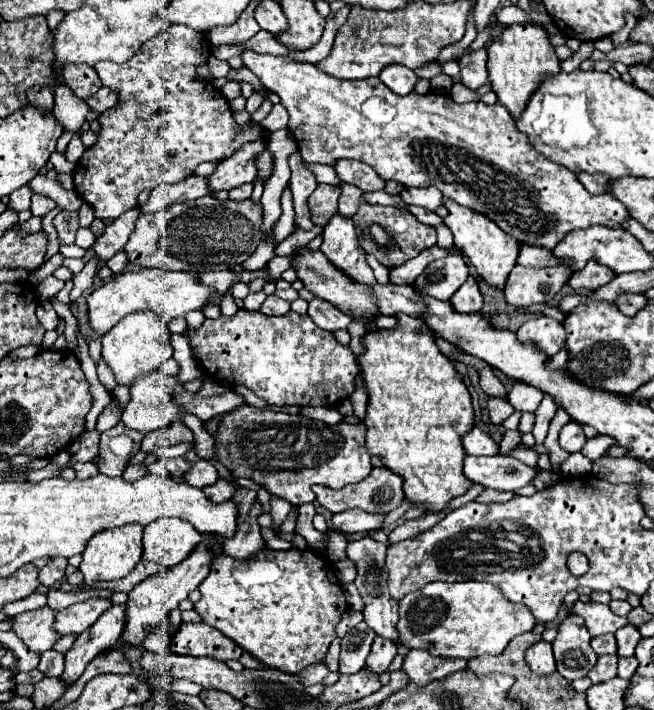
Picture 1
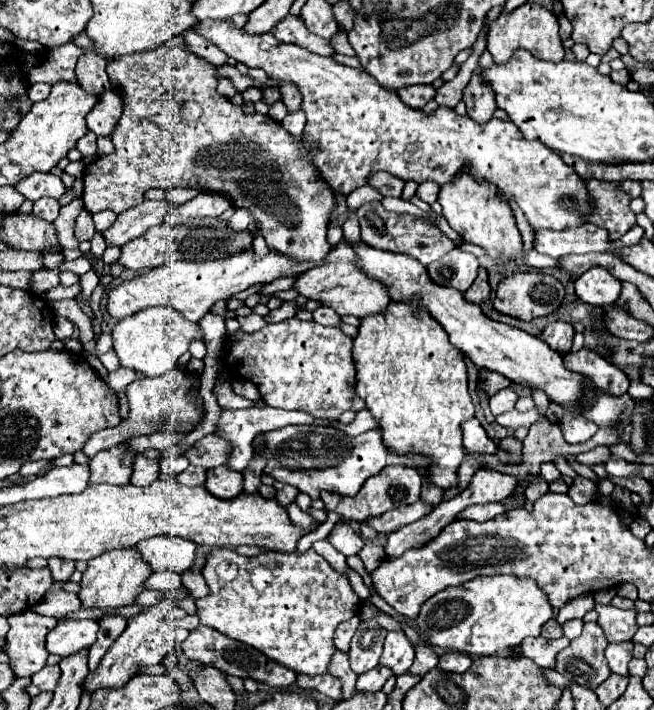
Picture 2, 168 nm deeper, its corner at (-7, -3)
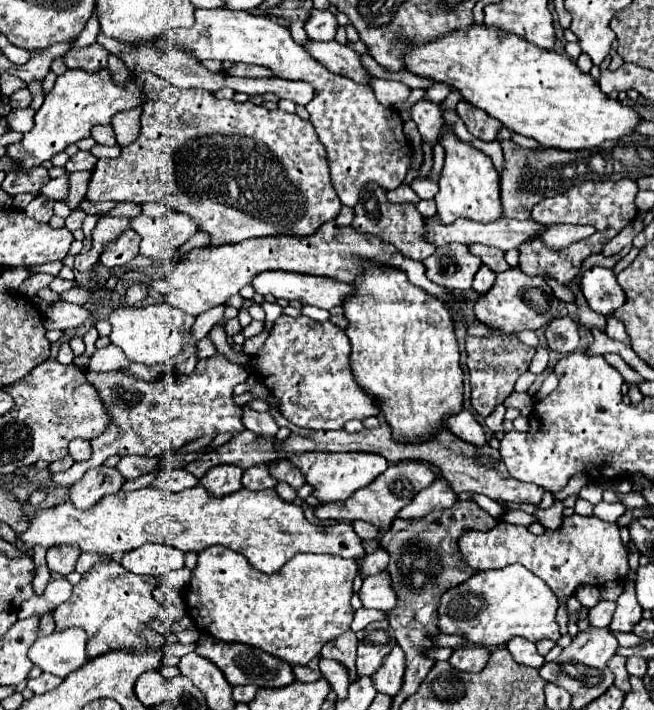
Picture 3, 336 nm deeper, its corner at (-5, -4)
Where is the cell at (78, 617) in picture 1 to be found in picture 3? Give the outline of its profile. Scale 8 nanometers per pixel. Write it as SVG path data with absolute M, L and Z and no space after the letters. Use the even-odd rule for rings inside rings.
M69 627L65 631L39 637L29 649L29 659L45 673L67 677L89 661L85 655L85 631Z

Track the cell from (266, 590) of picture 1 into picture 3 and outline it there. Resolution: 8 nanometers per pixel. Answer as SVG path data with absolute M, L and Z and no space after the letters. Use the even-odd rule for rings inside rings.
M207 547L205 551L199 553L199 561L197 561L197 567L193 569L191 573L191 581L187 585L187 591L185 591L185 605L191 613L195 615L189 615L191 619L195 619L195 625L199 631L205 631L209 633L211 637L219 639L219 641L229 641L229 643L245 643L245 645L251 645L251 647L257 647L261 651L267 651L269 655L273 657L279 657L283 661L287 661L289 665L307 665L311 659L319 657L321 655L321 647L335 639L337 635L345 633L353 621L353 607L351 607L351 595L353 595L353 579L355 579L355 573L357 573L357 563L353 559L341 559L341 557L333 557L333 555L309 555L309 553L301 553L301 555L295 555L289 563L285 563L285 567L281 571L277 571L277 575L265 575L263 571L257 571L245 557L241 557L241 553L235 553L235 551L229 551L227 547Z

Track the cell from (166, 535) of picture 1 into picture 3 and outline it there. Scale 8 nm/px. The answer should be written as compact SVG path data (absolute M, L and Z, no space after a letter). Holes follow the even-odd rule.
M147 543L145 547L129 551L123 555L121 565L127 567L127 571L137 573L137 575L153 575L161 577L163 573L183 569L185 563L185 553L177 551L175 547L165 547L165 545L153 545Z

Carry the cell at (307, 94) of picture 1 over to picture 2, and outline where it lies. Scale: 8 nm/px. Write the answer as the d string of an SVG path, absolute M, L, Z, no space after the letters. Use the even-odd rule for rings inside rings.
M211 20L211 22L197 22L193 26L197 34L213 42L219 50L223 50L229 58L235 58L237 62L243 62L249 68L263 68L269 78L275 78L279 82L293 82L299 86L303 94L301 108L307 114L307 126L305 126L305 140L309 144L319 144L319 150L313 152L315 164L319 172L323 174L325 182L345 196L349 196L355 188L361 188L367 184L369 176L375 172L389 172L401 180L415 180L415 182L427 182L433 180L437 184L451 182L455 174L463 166L471 166L473 178L489 180L493 182L505 200L513 198L517 206L523 210L525 218L529 220L531 228L551 228L551 230L563 230L567 226L583 224L589 214L589 194L581 182L581 178L567 166L559 154L543 146L541 142L529 142L519 134L519 128L511 120L497 120L479 126L477 122L471 122L467 116L457 116L451 108L437 108L435 114L425 116L421 110L407 110L403 102L399 102L399 96L375 82L373 76L369 76L363 70L349 68L343 64L337 64L333 58L319 58L317 54L311 54L295 44L279 42L271 32L267 34L247 34L243 28L237 28L233 20ZM563 196L573 198L577 202L575 210L565 210L561 206Z

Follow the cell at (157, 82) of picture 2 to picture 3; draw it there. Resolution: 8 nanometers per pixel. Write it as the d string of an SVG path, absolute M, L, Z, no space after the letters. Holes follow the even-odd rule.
M139 71L135 83L143 95L139 137L121 149L117 159L99 159L85 199L101 201L163 201L173 211L183 211L211 235L211 245L239 243L269 235L313 235L323 223L333 221L341 201L331 185L327 151L311 121L281 109L269 111L253 103L215 99L211 91L177 89L151 71Z

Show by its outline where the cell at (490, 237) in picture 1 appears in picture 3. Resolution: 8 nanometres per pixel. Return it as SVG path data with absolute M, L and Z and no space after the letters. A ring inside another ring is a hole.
M445 135L441 139L445 147L445 167L439 177L439 193L435 195L437 215L441 223L453 223L455 219L471 221L497 221L503 217L499 175L491 159L469 143L463 143L457 135Z

